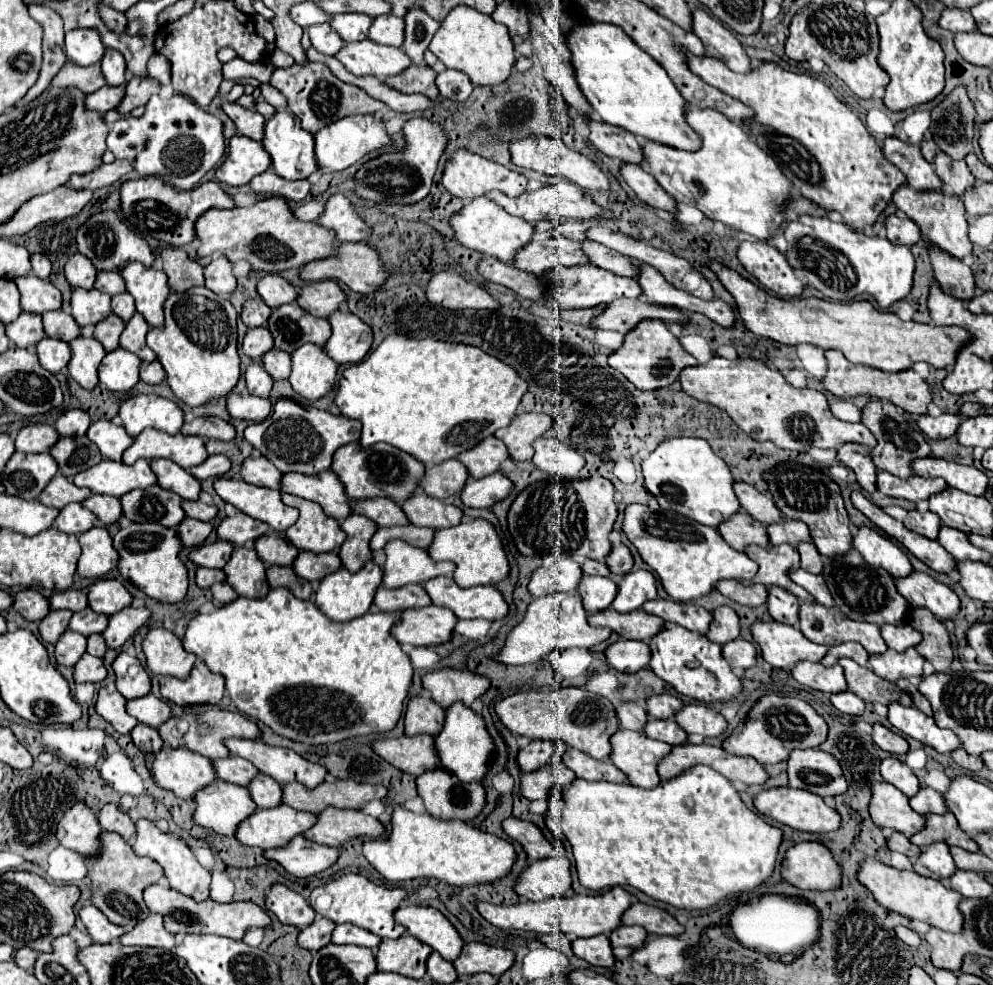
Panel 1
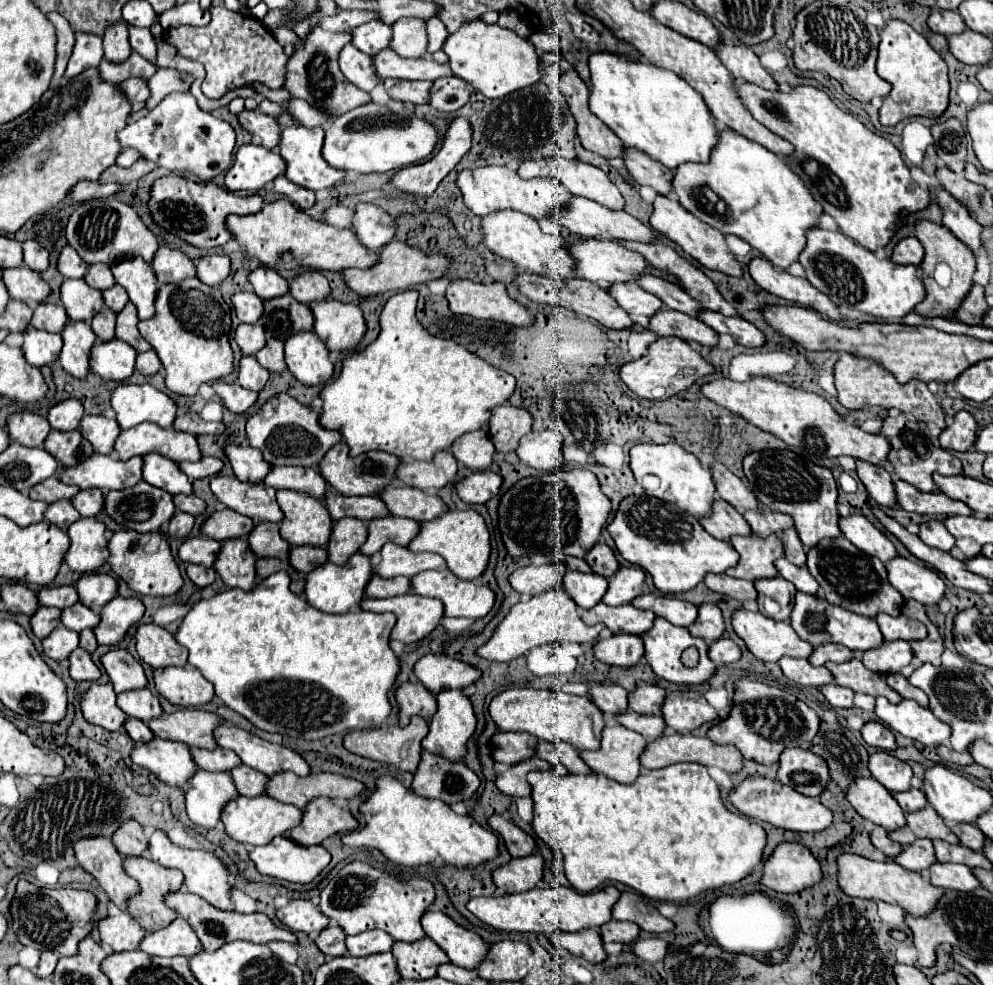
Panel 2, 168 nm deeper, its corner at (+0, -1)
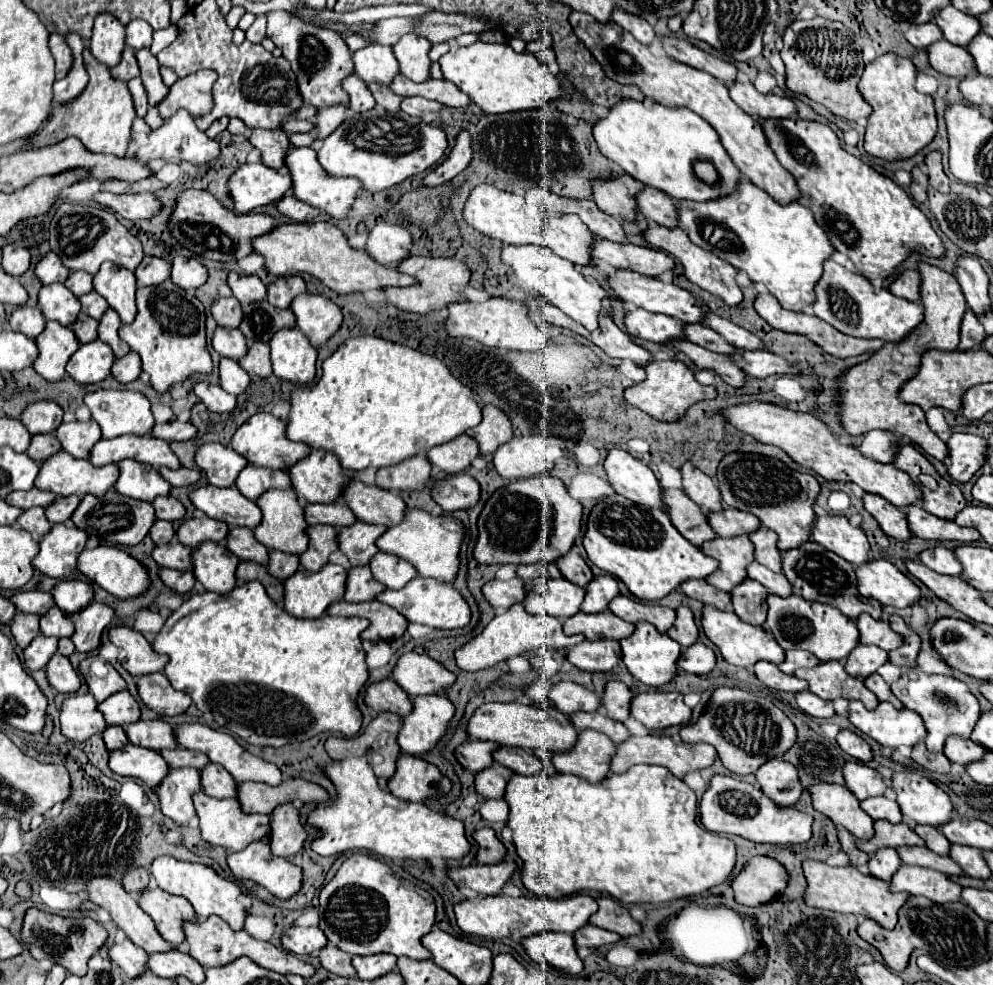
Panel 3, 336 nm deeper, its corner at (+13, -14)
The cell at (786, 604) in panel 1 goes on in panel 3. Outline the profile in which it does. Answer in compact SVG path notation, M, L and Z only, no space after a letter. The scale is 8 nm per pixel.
M753 579L741 581L731 591L733 611L745 623L751 623L751 625L763 625L765 623L765 615L767 615L765 599L767 599L767 589Z

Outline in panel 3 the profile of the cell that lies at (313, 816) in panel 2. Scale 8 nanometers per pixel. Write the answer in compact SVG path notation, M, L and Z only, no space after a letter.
M283 803L273 809L271 833L269 833L269 845L273 855L287 859L299 853L305 843L305 837L307 837L307 831L301 825L299 811L291 803Z

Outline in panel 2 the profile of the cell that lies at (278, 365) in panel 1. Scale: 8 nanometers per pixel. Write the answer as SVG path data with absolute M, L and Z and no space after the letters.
M270 338L266 346L256 354L256 360L260 362L262 368L268 372L284 372L286 370L286 360L284 360L284 344L276 338Z

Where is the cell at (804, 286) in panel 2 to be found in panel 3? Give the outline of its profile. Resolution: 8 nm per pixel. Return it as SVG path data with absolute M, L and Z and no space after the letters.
M759 295L755 301L755 309L757 313L777 331L785 331L785 333L797 333L797 335L805 335L807 339L811 339L815 345L819 345L825 353L837 357L837 359L847 359L847 357L857 357L863 355L867 351L879 351L883 347L883 341L877 339L857 339L857 337L849 337L845 333L839 333L837 329L833 329L829 323L821 321L815 315L805 315L805 313L795 313L795 311L787 311L783 309L777 299L773 295Z

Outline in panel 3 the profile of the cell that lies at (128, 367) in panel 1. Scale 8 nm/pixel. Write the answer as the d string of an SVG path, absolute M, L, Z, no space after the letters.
M95 339L93 343L81 345L75 355L67 363L67 373L77 383L101 383L105 377L111 375L111 365L115 355L107 343Z

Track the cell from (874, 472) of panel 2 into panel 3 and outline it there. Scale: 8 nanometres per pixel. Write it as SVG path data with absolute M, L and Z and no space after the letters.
M865 493L863 503L865 503L865 509L877 519L877 523L881 525L885 535L895 537L895 541L909 541L913 537L913 533L909 531L907 517L901 509L891 507L889 501L885 501L873 493Z

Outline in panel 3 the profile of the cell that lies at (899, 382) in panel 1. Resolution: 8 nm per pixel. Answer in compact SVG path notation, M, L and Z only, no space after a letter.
M927 263L919 265L921 269L921 303L925 307L925 323L917 327L905 341L901 343L885 343L877 353L871 355L869 361L859 363L851 369L847 369L839 377L841 385L841 421L849 435L865 435L873 429L885 429L899 433L911 443L917 443L927 455L945 461L949 451L947 445L929 429L925 421L925 413L917 405L903 403L899 399L901 387L907 383L907 379L913 379L917 375L921 365L921 355L929 349L945 349L955 351L959 345L959 325L961 317L967 309L965 297L961 293L961 287L957 279L937 267L931 267Z

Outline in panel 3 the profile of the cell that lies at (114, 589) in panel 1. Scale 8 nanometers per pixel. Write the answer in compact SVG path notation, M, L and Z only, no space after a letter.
M63 579L59 581L51 591L55 605L65 613L73 615L87 607L93 601L93 589L89 583L83 583L79 579Z

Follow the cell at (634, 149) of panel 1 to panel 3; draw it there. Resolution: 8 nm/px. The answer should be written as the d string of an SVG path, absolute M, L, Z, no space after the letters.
M645 187L639 195L637 195L637 203L639 203L639 211L657 221L659 225L667 227L667 229L673 229L673 227L679 227L679 219L677 219L677 209L679 209L679 203L673 201L669 195L657 191L657 189L651 189L651 187Z

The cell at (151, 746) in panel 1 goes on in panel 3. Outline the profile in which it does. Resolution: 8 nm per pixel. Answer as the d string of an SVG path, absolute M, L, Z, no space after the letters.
M107 725L105 731L103 731L103 741L105 741L109 751L115 751L115 749L129 743L129 739L125 735L125 729L119 727L119 725Z

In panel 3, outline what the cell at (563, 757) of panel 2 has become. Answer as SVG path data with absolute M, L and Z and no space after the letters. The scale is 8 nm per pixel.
M499 747L493 751L493 759L521 775L535 775L545 771L545 763L535 753L521 747Z

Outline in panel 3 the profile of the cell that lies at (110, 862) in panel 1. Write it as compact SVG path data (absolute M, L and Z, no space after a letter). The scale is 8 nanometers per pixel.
M147 889L139 897L135 897L141 909L155 921L157 931L173 945L181 945L185 941L183 923L197 921L191 903L185 897L171 895L163 889Z

